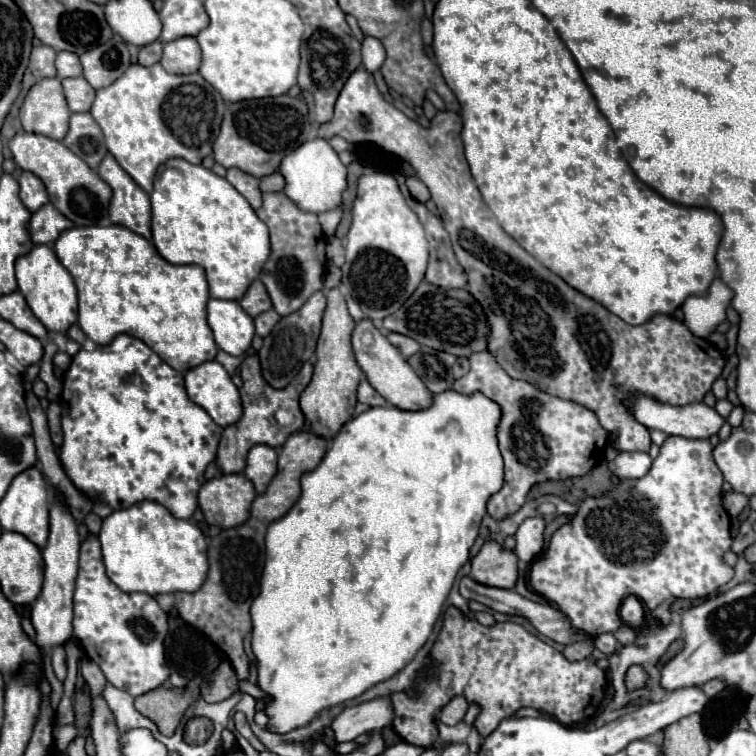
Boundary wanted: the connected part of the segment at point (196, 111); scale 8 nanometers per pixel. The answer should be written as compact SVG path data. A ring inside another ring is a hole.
M155 63L151 67L143 65L131 65L117 83L111 83L109 87L103 87L97 91L95 103L91 107L93 119L99 123L105 145L113 153L113 157L119 161L119 165L133 177L133 181L147 193L153 191L153 177L161 163L165 163L171 157L181 157L189 163L201 163L207 155L211 155L211 145L215 137L219 135L219 115L223 119L225 103L221 95L199 75L171 75L167 73L161 63Z

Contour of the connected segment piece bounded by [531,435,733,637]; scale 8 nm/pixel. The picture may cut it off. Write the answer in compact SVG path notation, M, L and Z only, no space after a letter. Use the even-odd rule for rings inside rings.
M669 435L645 477L635 481L621 479L605 493L607 497L585 497L575 517L553 533L549 549L533 563L533 589L557 605L577 629L597 637L621 627L619 607L629 595L635 595L647 611L653 611L669 599L707 597L731 581L733 567L723 561L723 555L731 549L729 515L725 517L721 503L723 475L709 447L709 439Z

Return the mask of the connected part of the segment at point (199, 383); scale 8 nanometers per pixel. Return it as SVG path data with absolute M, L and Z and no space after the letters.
M207 361L189 369L185 389L191 401L203 407L217 425L227 427L239 421L243 413L239 389L221 363Z

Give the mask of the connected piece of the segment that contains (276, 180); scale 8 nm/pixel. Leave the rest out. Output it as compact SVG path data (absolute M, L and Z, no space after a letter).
M273 173L273 175L267 175L261 179L261 191L267 193L267 191L283 191L285 187L285 179L281 173Z

